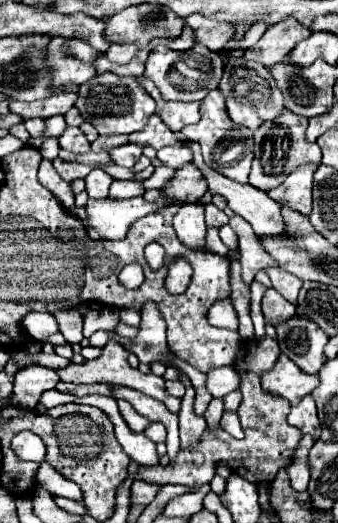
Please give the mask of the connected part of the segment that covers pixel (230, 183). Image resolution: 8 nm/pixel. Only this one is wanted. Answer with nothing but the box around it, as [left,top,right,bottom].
[187,142,285,236]

